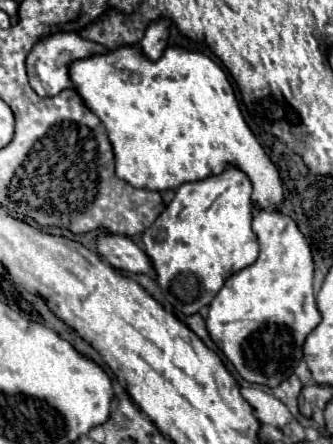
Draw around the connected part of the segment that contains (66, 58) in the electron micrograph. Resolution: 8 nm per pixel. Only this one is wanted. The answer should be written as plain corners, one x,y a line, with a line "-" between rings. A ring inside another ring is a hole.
55,33
55,35
49,35
49,37
41,39
31,49
31,53
27,57
29,83
35,89
35,93
41,95
41,97
53,97
53,95
61,93
63,89
73,89
73,81
69,79
71,63
75,63
79,59
93,57
93,55
105,55
107,53
107,49
103,45
89,41
89,39
83,39
79,33

